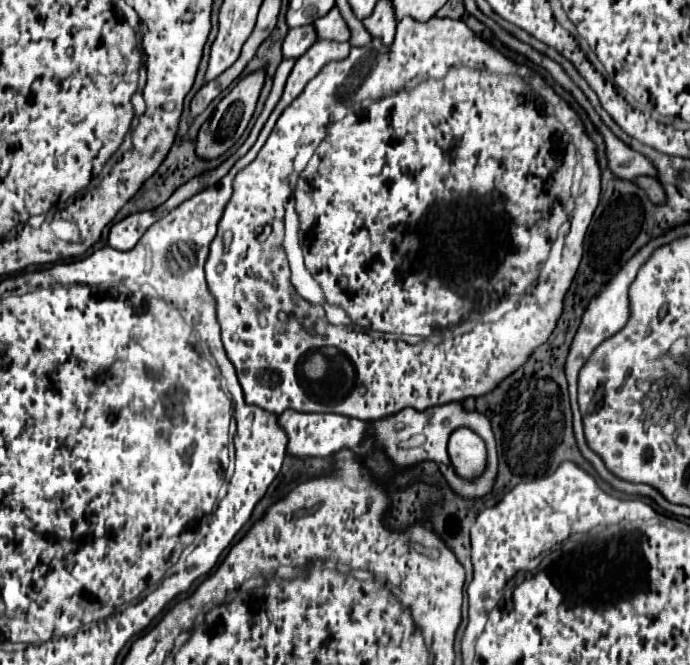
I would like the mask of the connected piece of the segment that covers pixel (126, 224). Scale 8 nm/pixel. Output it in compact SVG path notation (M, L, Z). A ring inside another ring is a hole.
M154 209L152 213L150 211L142 211L142 213L128 215L126 219L118 221L114 227L111 227L108 235L110 247L120 249L120 251L132 249L140 241L140 237L144 235L144 231L150 225L154 225L158 219L160 219L160 209Z

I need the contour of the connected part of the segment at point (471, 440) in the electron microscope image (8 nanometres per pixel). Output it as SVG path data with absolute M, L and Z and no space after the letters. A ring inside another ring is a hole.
M458 427L448 441L450 461L460 477L472 479L484 471L486 465L486 447L484 441L466 427Z

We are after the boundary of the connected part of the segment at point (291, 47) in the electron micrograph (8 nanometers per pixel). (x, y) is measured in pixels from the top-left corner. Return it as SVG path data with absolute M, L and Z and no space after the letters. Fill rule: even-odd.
M312 25L294 27L288 31L284 43L282 43L282 57L284 59L298 59L302 57L310 45L316 43L316 31Z

